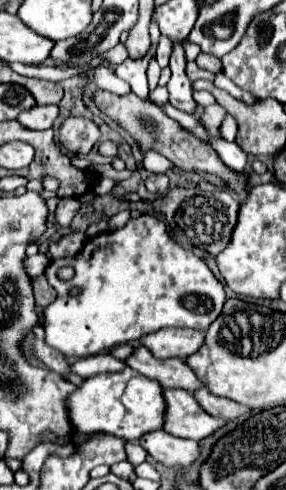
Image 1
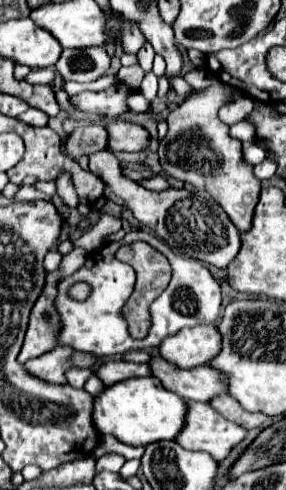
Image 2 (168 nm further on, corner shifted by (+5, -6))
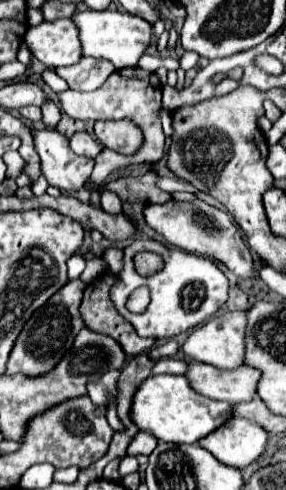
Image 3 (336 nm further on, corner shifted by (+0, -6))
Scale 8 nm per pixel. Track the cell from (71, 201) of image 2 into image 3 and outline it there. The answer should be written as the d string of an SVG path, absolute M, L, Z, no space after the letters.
M34 130L34 144L40 156L42 174L50 186L62 192L78 192L90 178L94 160L76 156L64 134L56 130Z

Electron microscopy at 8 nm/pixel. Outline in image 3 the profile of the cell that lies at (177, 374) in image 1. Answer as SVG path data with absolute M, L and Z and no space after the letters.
M186 362L186 380L202 396L222 402L248 402L256 394L258 370L250 366L238 366L234 370L218 370L210 364Z

